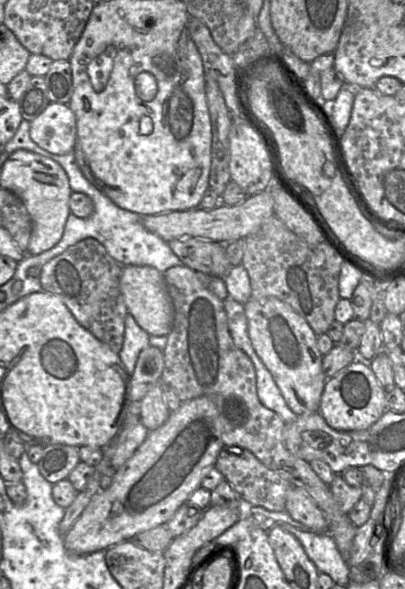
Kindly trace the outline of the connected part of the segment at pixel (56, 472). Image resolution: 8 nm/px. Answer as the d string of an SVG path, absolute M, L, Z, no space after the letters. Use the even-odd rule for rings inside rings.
M55 444L44 447L37 465L41 475L54 485L67 479L79 462L79 447Z

